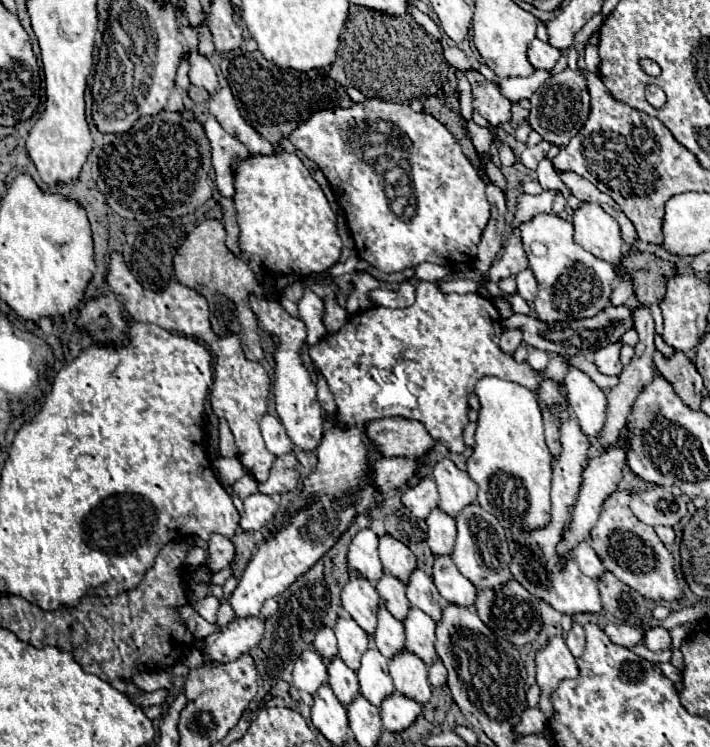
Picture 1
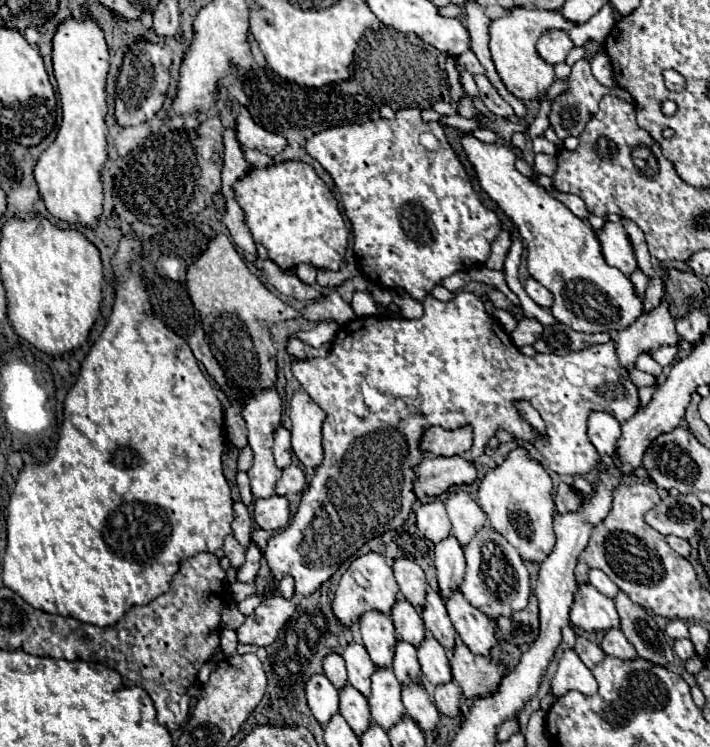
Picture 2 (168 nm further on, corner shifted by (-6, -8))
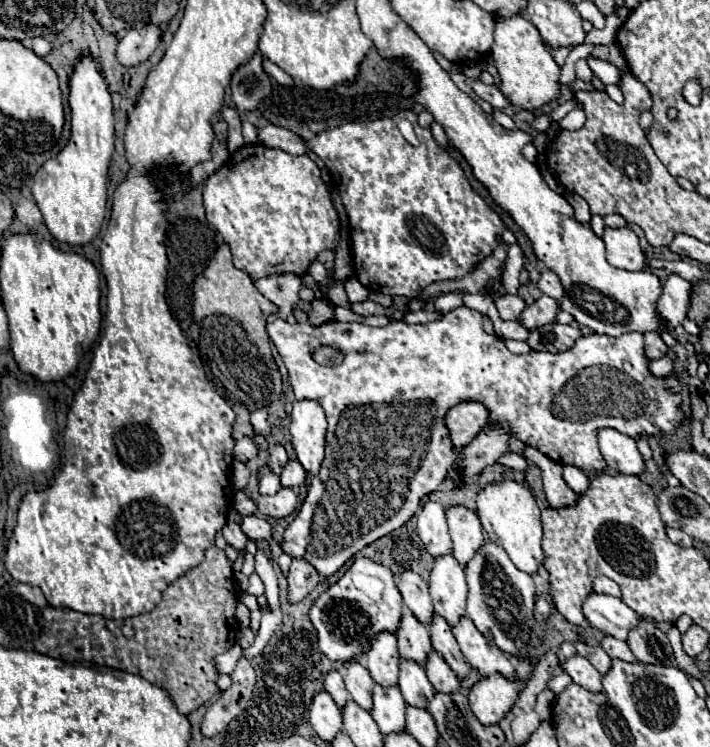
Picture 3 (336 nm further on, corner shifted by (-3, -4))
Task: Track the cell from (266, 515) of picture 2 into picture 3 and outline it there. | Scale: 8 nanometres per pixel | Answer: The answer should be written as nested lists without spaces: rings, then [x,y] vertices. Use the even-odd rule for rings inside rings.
[[[282,488],[274,496],[260,496],[256,504],[268,518],[284,518],[296,510],[298,494],[292,488]]]

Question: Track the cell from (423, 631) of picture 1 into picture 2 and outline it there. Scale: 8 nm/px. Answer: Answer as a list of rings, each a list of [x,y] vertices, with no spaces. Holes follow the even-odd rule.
[[[431,634],[425,636],[423,644],[419,644],[417,648],[417,658],[427,682],[445,684],[453,680],[449,660],[447,660],[447,650],[439,644],[439,640],[435,640],[435,636]]]

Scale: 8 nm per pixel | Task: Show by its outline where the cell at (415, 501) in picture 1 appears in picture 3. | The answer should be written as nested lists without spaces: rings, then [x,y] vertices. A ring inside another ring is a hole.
[[[426,502],[418,512],[418,526],[416,534],[424,542],[428,554],[432,558],[440,558],[452,554],[452,540],[448,534],[446,514],[444,508],[436,502]]]

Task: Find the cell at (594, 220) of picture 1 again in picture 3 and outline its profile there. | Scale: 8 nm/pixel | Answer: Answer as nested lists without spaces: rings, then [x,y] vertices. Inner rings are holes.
[[[606,228],[604,232],[606,258],[612,266],[622,270],[644,270],[646,256],[638,244],[638,236],[630,228]]]

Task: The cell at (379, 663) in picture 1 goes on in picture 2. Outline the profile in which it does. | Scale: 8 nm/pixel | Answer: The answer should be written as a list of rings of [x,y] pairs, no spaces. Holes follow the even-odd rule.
[[[375,668],[371,680],[373,686],[367,698],[371,718],[383,730],[389,730],[401,720],[401,716],[405,716],[405,706],[401,702],[401,684],[391,672],[391,668]]]

